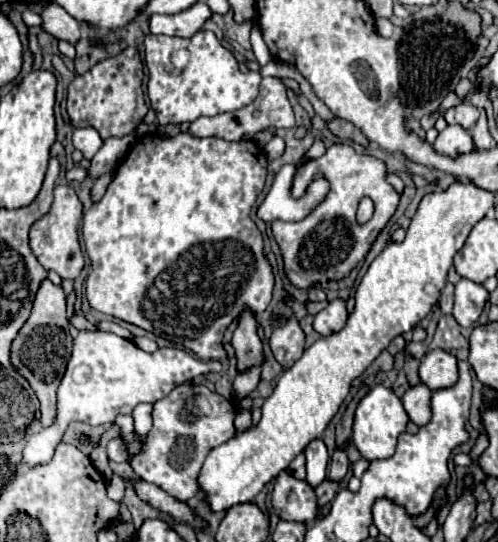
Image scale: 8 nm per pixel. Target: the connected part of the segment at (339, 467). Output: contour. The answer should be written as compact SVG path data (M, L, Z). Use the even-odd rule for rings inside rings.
M335 448L333 456L331 456L331 464L329 464L329 478L331 480L343 480L343 476L349 470L349 458L347 458L347 450L343 448Z

